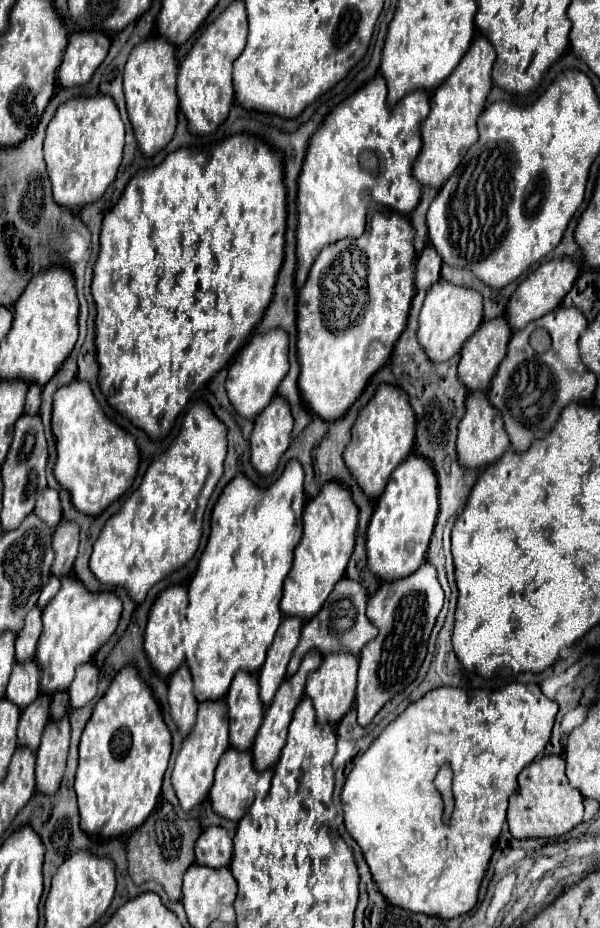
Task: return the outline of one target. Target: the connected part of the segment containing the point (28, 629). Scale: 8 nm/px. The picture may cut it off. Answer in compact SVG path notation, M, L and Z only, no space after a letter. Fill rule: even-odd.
M34 606L26 616L24 628L16 636L16 662L34 658L40 634L42 634L42 612L40 608Z

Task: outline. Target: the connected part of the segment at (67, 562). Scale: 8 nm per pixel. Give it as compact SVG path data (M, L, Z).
M62 520L62 524L58 524L54 530L52 548L56 552L56 558L52 564L52 574L70 576L74 558L78 554L78 526L74 522Z

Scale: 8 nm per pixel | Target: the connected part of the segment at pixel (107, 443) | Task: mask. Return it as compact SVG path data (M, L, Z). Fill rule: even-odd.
M72 380L56 390L52 432L58 450L54 476L70 492L72 504L78 512L98 516L132 486L140 460L134 436L106 418L88 382Z

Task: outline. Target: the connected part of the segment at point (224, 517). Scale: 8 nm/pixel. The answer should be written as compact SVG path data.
M290 460L282 476L266 490L252 486L242 474L238 474L222 492L212 512L212 530L206 550L200 556L196 576L188 584L177 584L186 588L188 604L182 610L182 648L184 662L192 668L192 680L196 688L196 700L222 700L228 686L238 670L256 674L266 658L268 646L272 644L276 630L282 620L280 598L282 584L294 562L294 548L302 536L302 510L304 498L304 470L298 460Z

